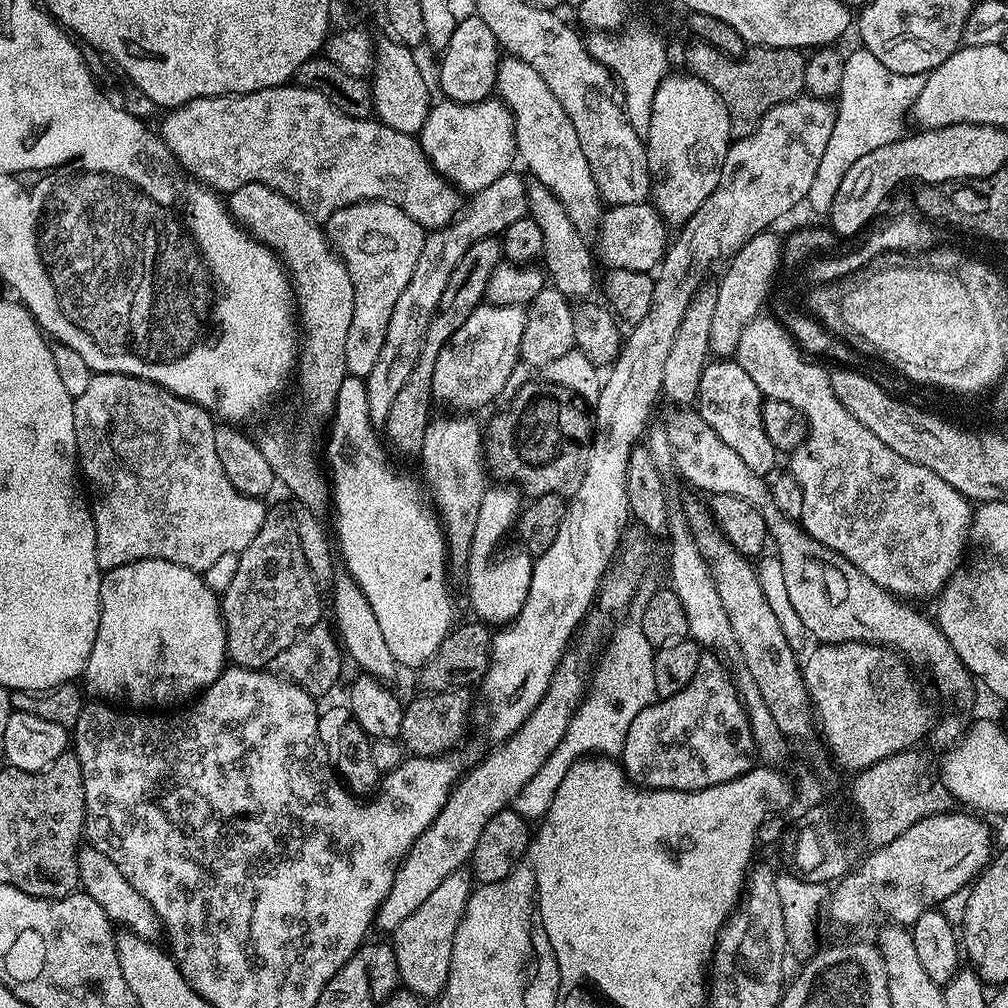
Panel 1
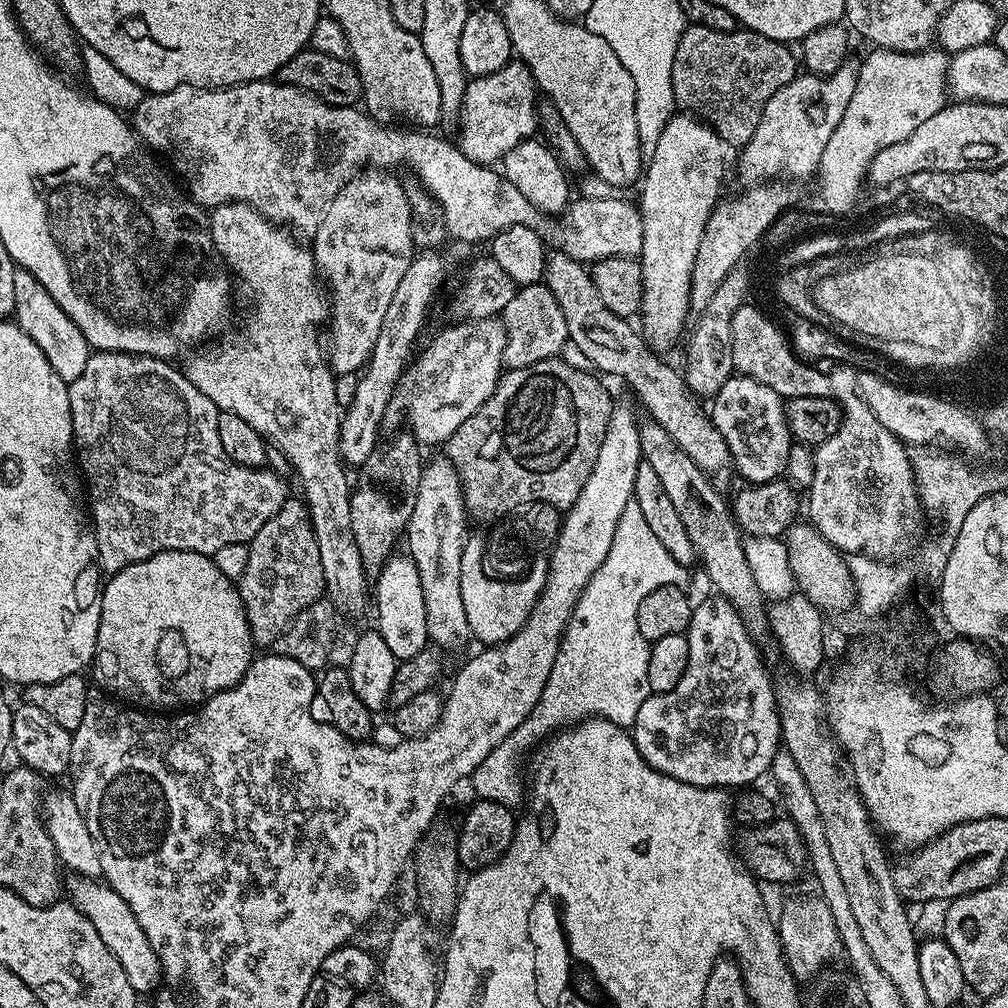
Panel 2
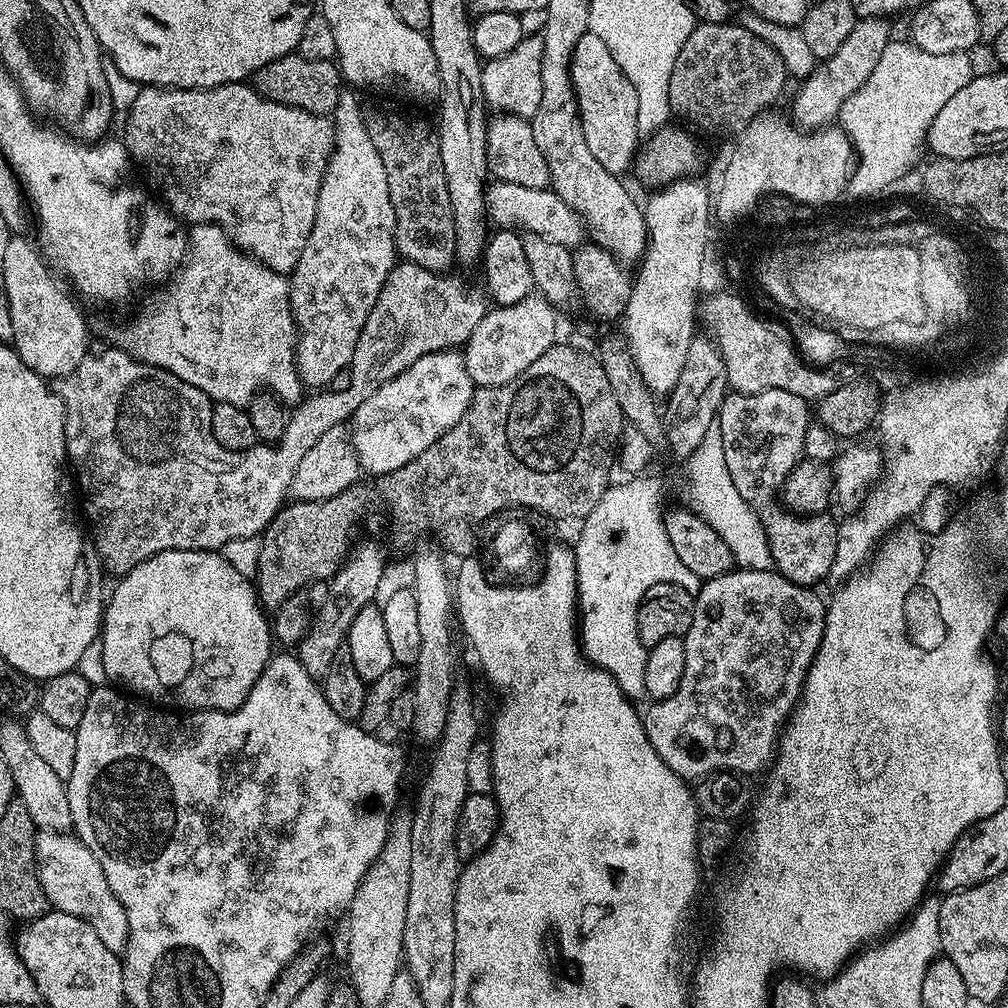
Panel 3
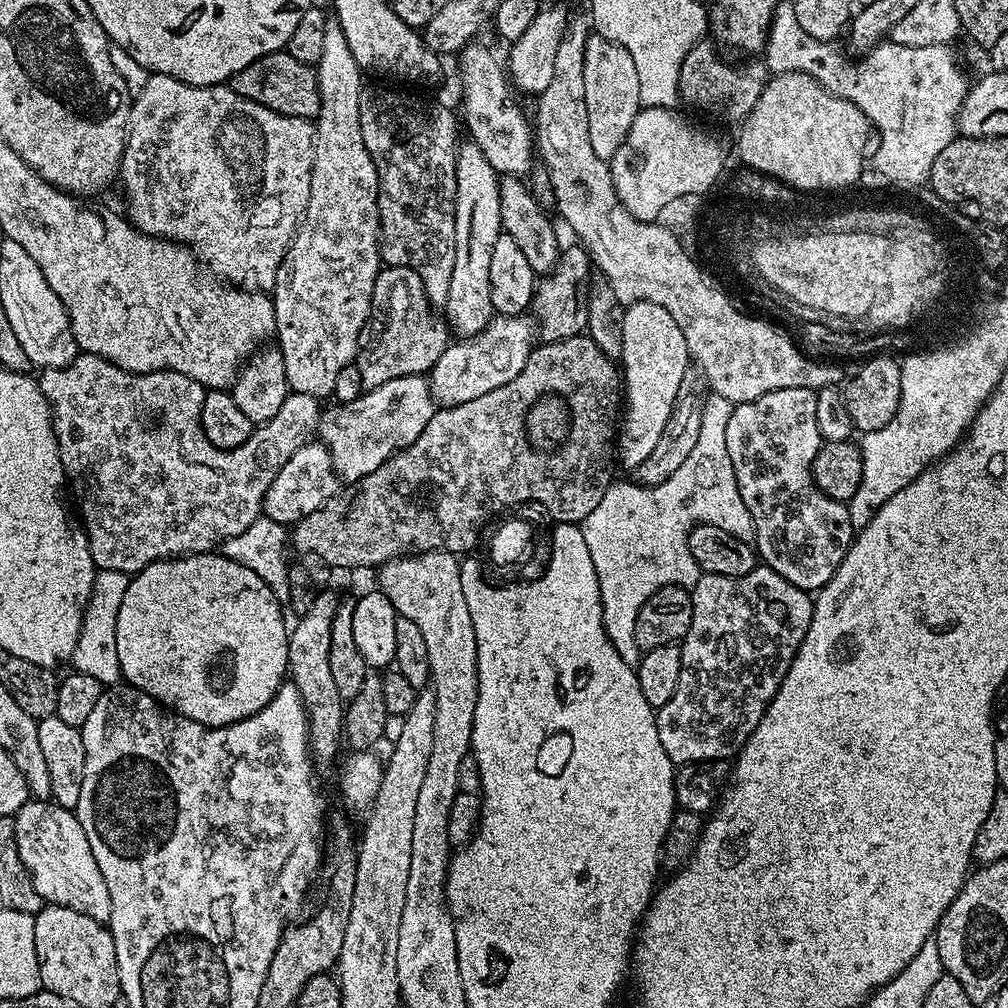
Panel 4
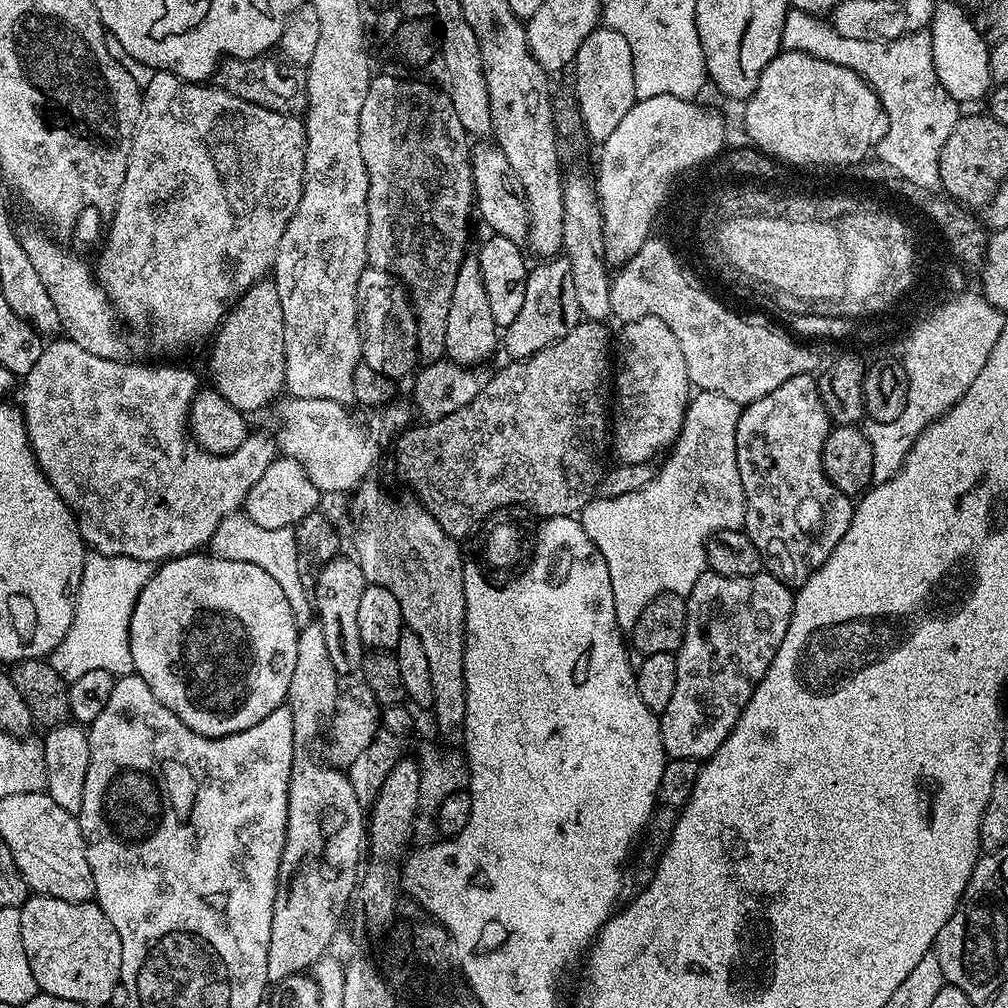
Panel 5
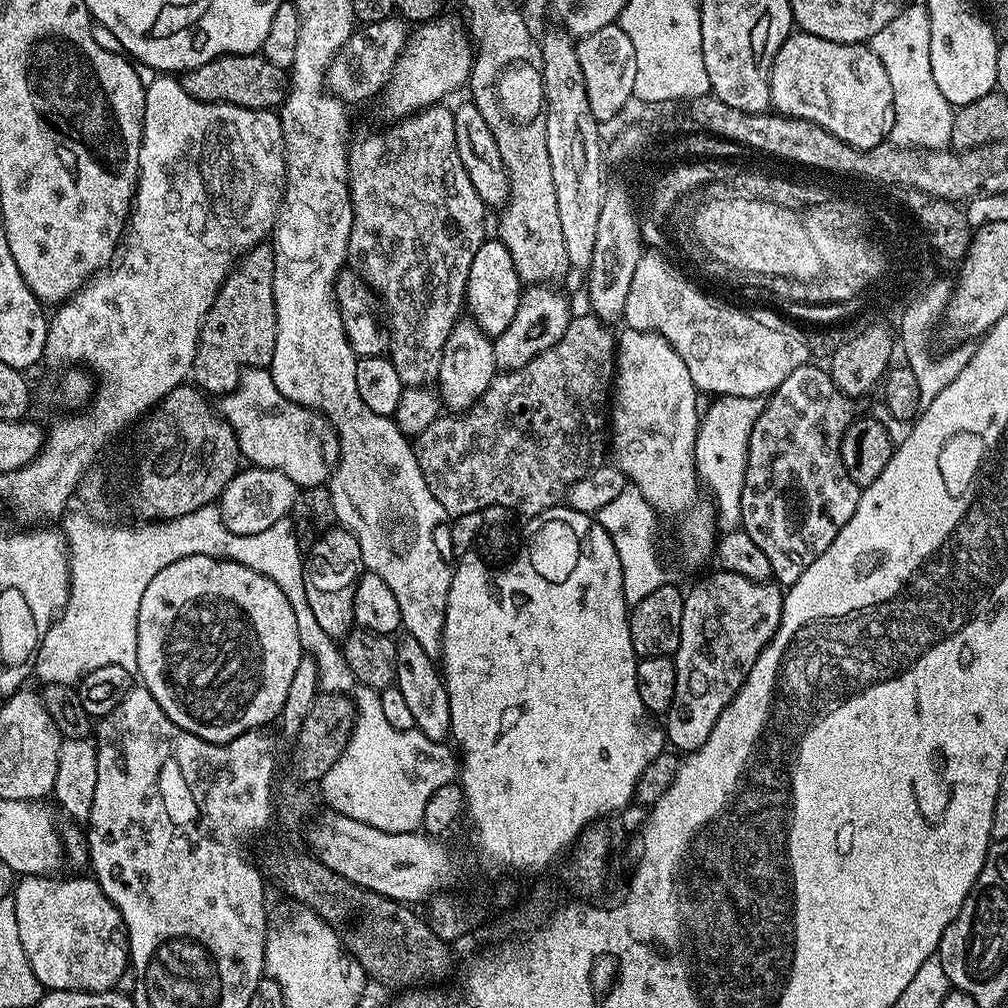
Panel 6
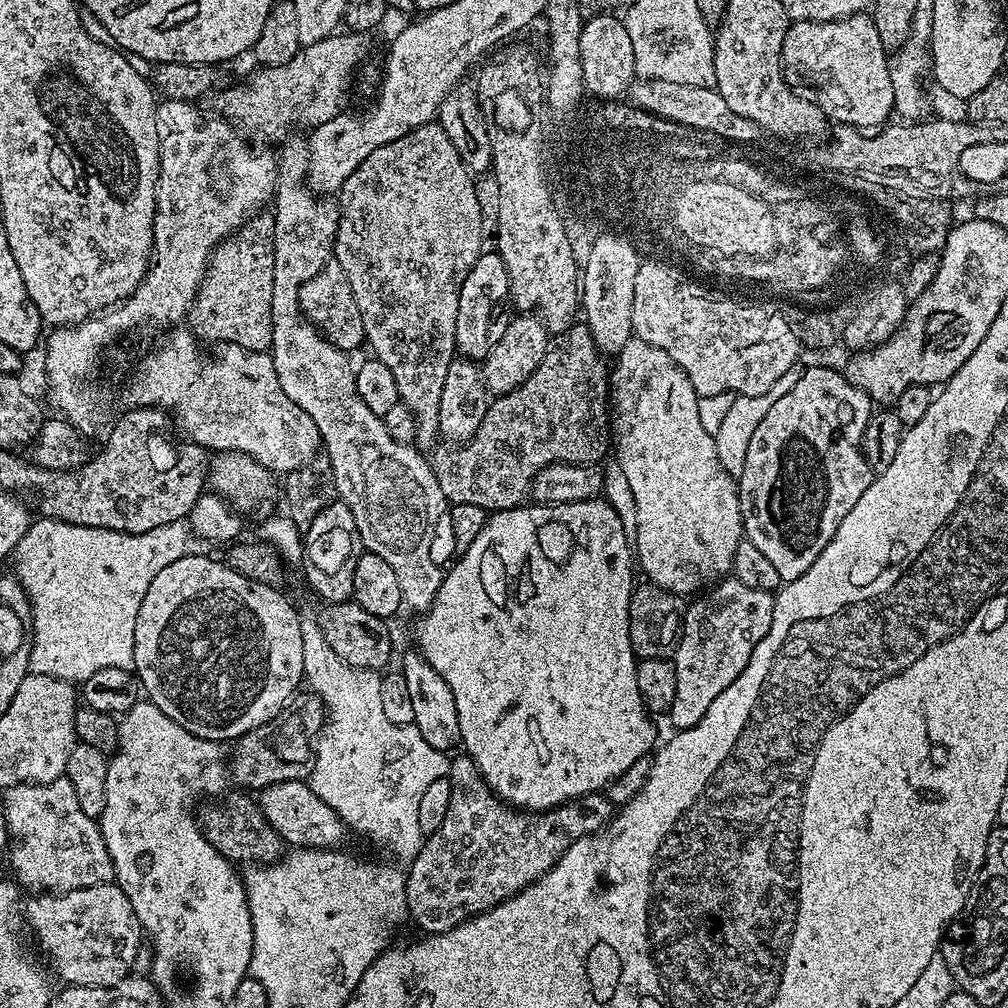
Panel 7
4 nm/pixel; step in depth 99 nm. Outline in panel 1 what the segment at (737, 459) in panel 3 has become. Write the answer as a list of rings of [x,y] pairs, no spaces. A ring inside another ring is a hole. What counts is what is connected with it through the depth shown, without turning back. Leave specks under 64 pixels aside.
[[[716,358],[704,365],[700,379],[698,411],[723,442],[740,454],[746,465],[760,476],[767,477],[773,471],[778,453],[762,426],[762,406],[766,397],[754,384],[754,378],[742,370],[734,358]]]

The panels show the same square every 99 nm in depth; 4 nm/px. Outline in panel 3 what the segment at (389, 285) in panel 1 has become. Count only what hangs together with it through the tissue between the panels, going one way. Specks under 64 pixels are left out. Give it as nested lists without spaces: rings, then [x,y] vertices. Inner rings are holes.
[[[352,90],[341,91],[340,97],[338,98],[338,106],[330,114],[330,119],[334,125],[332,130],[332,157],[328,160],[326,174],[322,178],[322,186],[318,190],[318,206],[314,214],[314,226],[310,230],[310,238],[298,258],[296,267],[292,269],[288,282],[288,293],[290,294],[290,302],[292,303],[292,316],[296,319],[296,331],[298,333],[296,342],[296,369],[300,375],[300,381],[312,390],[320,390],[328,386],[331,379],[334,378],[334,374],[338,373],[338,370],[349,367],[352,361],[357,359],[358,352],[356,352],[356,348],[359,349],[361,347],[360,335],[364,329],[364,323],[368,320],[368,316],[372,312],[372,307],[376,305],[376,299],[386,282],[386,278],[392,273],[392,269],[398,263],[398,253],[396,251],[396,219],[394,218],[394,206],[390,202],[390,186],[388,185],[386,166],[382,166],[382,158],[378,154],[378,150],[374,150],[374,142],[370,142],[365,113],[360,113],[360,104],[356,101],[355,94],[348,91]]]

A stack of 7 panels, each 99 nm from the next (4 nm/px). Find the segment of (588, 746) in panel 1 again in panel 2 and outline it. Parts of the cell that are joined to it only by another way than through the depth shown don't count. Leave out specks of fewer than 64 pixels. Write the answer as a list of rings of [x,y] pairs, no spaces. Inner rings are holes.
[[[636,503],[628,504],[626,510],[622,510],[622,518],[618,518],[618,530],[614,530],[614,542],[610,546],[610,554],[606,554],[606,562],[598,566],[594,578],[590,578],[574,606],[574,614],[560,640],[560,652],[554,658],[554,670],[550,670],[550,678],[544,687],[544,697],[536,703],[531,717],[524,721],[524,727],[516,728],[501,744],[494,746],[492,753],[473,770],[470,785],[479,799],[498,802],[513,810],[519,809],[520,780],[516,777],[516,766],[524,752],[524,734],[527,732],[540,736],[547,728],[560,730],[589,718],[609,720],[619,728],[631,729],[642,702],[646,702],[646,698],[652,694],[649,690],[651,641],[642,636],[642,630],[638,630],[638,606],[647,594],[664,585],[687,589],[688,571],[687,565],[675,561],[662,542],[651,533]]]

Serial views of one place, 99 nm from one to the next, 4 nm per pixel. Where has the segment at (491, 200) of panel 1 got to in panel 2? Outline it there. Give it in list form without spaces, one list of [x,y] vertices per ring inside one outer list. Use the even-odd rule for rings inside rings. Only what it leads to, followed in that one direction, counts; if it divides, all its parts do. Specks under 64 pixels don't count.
[[[424,250],[413,255],[410,270],[406,270],[402,282],[398,282],[398,291],[386,310],[382,330],[378,330],[378,342],[374,344],[372,357],[359,373],[357,396],[352,398],[352,404],[340,417],[340,454],[345,465],[364,464],[366,458],[370,458],[370,454],[378,447],[378,441],[381,439],[380,423],[383,422],[384,415],[390,412],[392,394],[413,359],[412,347],[424,328],[428,307],[431,306],[436,290],[448,272],[448,260],[444,254],[440,250]]]

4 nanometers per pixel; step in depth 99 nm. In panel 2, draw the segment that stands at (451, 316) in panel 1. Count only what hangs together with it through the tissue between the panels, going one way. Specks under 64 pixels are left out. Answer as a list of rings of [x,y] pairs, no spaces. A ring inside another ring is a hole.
[[[403,430],[397,434],[393,440],[385,439],[377,447],[376,451],[366,458],[364,464],[359,465],[357,476],[354,476],[354,487],[352,488],[352,497],[350,498],[350,518],[352,519],[352,530],[354,542],[358,548],[358,554],[362,560],[362,566],[369,577],[375,578],[380,575],[385,564],[393,559],[396,543],[401,543],[405,535],[408,519],[414,510],[416,501],[416,490],[420,486],[420,479],[426,467],[426,460],[420,457],[422,445],[411,431]]]

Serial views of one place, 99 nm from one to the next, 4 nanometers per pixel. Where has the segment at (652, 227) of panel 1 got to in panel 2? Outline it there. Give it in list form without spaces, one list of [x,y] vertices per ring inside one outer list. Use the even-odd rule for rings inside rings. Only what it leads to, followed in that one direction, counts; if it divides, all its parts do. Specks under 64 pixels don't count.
[[[592,196],[589,200],[573,199],[563,213],[564,245],[562,251],[581,262],[595,262],[615,256],[639,257],[643,249],[640,209],[628,200],[603,200]]]

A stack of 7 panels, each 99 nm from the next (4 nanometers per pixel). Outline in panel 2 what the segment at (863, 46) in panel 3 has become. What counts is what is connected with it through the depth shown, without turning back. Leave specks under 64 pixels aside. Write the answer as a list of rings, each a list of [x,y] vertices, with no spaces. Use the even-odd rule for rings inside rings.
[[[846,62],[832,75],[816,76],[809,72],[798,74],[762,110],[762,119],[754,138],[739,149],[740,176],[745,185],[756,186],[777,178],[793,176],[800,180],[817,173],[827,142],[842,120],[857,86],[859,69],[855,63]]]

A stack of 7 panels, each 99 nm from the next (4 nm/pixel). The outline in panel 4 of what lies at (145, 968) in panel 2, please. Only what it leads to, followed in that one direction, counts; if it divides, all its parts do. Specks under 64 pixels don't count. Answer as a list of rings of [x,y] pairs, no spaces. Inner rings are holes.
[[[30,798],[16,811],[14,823],[18,854],[45,905],[57,904],[78,910],[78,914],[86,914],[99,924],[107,925],[110,890],[106,890],[102,870],[98,870],[94,850],[90,850],[86,830],[82,830],[82,822],[78,822],[75,811],[44,798]]]

